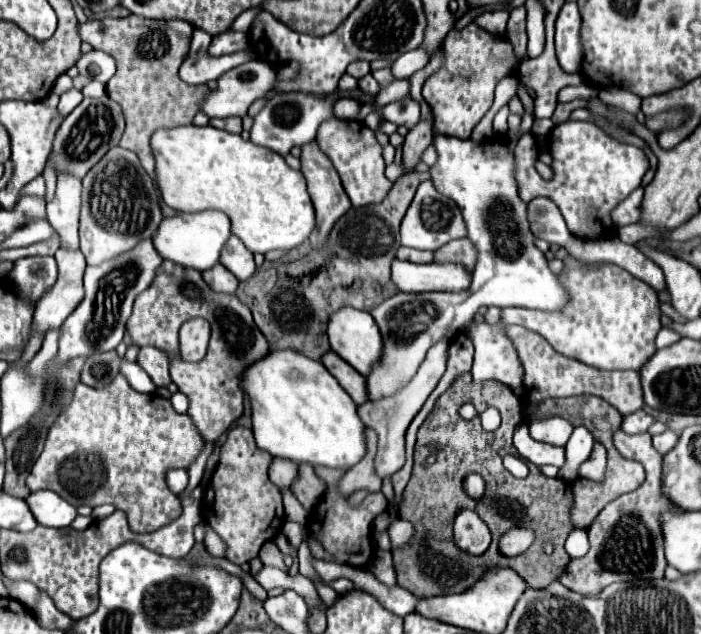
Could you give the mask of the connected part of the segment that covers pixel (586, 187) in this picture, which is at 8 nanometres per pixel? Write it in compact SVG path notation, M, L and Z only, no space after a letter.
M564 121L564 123L556 125L550 131L550 155L552 155L552 165L550 167L554 171L554 177L550 181L542 179L540 175L532 177L532 179L526 179L524 177L526 171L516 169L516 165L514 165L514 179L518 183L520 199L526 201L526 203L530 203L536 197L552 199L558 205L562 217L566 219L566 225L568 225L570 233L580 237L580 239L608 239L608 237L614 237L616 235L616 225L612 223L610 213L620 201L624 201L632 193L632 189L640 187L642 177L650 167L646 153L642 149L634 147L634 145L628 145L628 143L622 143L622 141L610 137L604 129L600 129L592 121Z

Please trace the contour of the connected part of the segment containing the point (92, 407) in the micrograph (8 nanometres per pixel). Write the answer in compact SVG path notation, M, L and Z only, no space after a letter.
M120 373L104 389L94 389L78 385L74 391L72 403L56 419L48 431L48 439L42 455L36 459L26 483L30 491L50 489L66 499L70 505L102 505L110 503L116 509L126 511L130 529L134 533L152 533L174 519L180 517L182 505L180 499L166 485L166 471L188 467L196 455L202 451L204 439L194 427L190 415L180 415L174 411L168 399L158 395L144 395L130 387L126 377Z

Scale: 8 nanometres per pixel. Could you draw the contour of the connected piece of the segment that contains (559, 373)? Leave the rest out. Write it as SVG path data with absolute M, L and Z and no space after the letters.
M510 327L510 339L514 341L520 361L524 365L524 399L526 403L538 403L548 397L572 397L572 395L596 395L608 401L614 409L620 413L632 413L644 405L642 389L640 389L640 375L638 371L598 371L594 367L588 367L580 361L568 359L560 353L556 353L548 341L524 327Z

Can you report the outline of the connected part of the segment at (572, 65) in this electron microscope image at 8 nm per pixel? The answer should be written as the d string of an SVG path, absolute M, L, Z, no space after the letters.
M564 3L556 17L556 57L566 73L578 73L582 65L580 51L580 13L576 3Z

